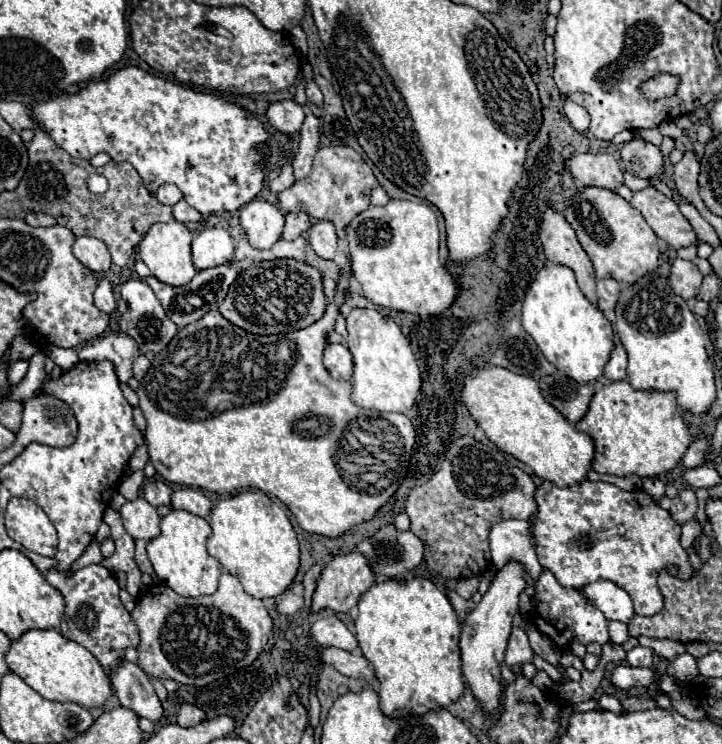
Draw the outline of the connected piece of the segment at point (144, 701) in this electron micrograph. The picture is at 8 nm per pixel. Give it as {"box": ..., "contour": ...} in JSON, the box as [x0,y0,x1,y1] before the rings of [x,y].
{"box":[111,660,163,722],"contour":[[[127,660],[111,674],[111,684],[121,706],[135,710],[141,718],[157,722],[163,716],[163,706],[155,694],[151,678]]]}

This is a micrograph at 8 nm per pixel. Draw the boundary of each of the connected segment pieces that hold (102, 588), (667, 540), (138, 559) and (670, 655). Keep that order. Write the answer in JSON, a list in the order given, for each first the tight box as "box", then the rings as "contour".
[{"box":[45,566,139,676],"contour":[[[87,566],[83,570],[75,570],[71,576],[63,570],[51,568],[45,572],[45,580],[55,586],[67,602],[65,618],[61,622],[61,634],[67,640],[75,640],[81,646],[85,646],[97,662],[103,666],[105,674],[109,676],[113,668],[121,664],[125,658],[125,648],[139,644],[139,630],[131,618],[131,614],[125,610],[125,606],[119,600],[119,584],[115,576],[105,566]]]},{"box":[533,482,695,616],"contour":[[[543,482],[537,488],[535,500],[539,504],[539,512],[533,522],[533,534],[537,540],[535,550],[541,566],[551,568],[551,572],[563,586],[583,588],[597,580],[611,580],[631,596],[637,614],[653,616],[663,608],[663,596],[657,586],[659,570],[673,564],[677,566],[677,576],[681,580],[689,580],[695,574],[687,558],[687,550],[679,542],[681,526],[643,490],[629,492],[607,482],[583,482],[567,488],[555,486],[553,482]]]},{"box":[135,540,153,574],"contour":[[[135,540],[135,564],[141,572],[149,572],[153,574],[153,568],[151,568],[151,562],[147,558],[147,552],[145,552],[145,540]]]},{"box":[639,636,685,660],"contour":[[[641,636],[639,644],[655,650],[665,660],[675,660],[679,654],[685,652],[685,646],[681,642],[667,640],[667,638],[645,638],[645,636]]]}]

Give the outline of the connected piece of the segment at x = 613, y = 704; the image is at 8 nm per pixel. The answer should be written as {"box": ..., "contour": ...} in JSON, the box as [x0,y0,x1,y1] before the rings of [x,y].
{"box":[599,692,621,712],"contour":[[[603,692],[601,700],[599,700],[599,706],[601,706],[603,710],[611,710],[611,712],[621,712],[621,702],[619,702],[619,700],[615,698],[615,696],[607,694],[607,692]]]}

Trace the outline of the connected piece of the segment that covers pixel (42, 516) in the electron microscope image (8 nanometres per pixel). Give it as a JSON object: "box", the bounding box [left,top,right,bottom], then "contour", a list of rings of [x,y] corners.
{"box":[5,498,57,556],"contour":[[[11,498],[5,512],[7,534],[27,550],[53,556],[57,552],[57,530],[47,514],[27,498]]]}

